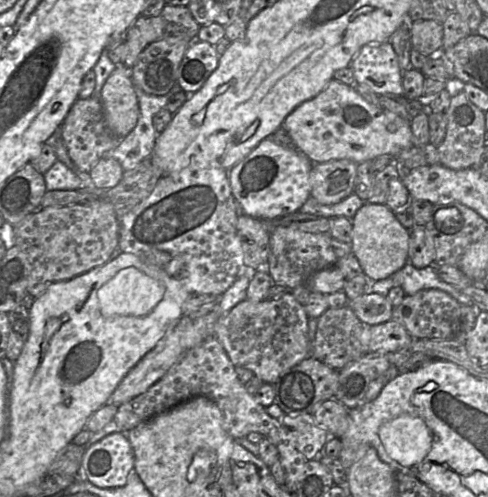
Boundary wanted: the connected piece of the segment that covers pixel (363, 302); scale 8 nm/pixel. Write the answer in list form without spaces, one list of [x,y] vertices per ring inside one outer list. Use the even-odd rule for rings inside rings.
[[[369,289],[361,296],[348,300],[348,306],[358,319],[367,326],[373,326],[392,319],[394,306],[384,297]]]

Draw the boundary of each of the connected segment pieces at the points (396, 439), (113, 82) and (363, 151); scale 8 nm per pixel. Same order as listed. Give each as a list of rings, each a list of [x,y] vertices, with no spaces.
[[[407,414],[384,423],[379,435],[388,455],[405,467],[422,462],[433,442],[424,421]]]
[[[119,64],[109,75],[100,93],[105,122],[118,139],[136,126],[139,105],[131,78],[131,69]]]
[[[334,79],[316,97],[296,107],[285,118],[282,128],[296,150],[306,155],[313,164],[343,159],[359,164],[380,155],[396,157],[414,146],[410,120],[370,105],[352,86]]]

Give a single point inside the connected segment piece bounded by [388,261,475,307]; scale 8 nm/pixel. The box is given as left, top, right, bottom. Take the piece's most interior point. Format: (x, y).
(411, 279)

